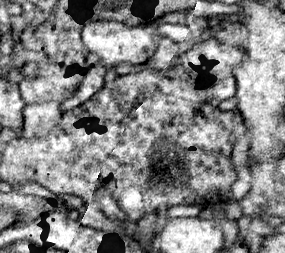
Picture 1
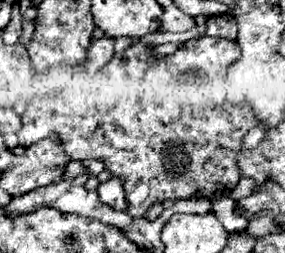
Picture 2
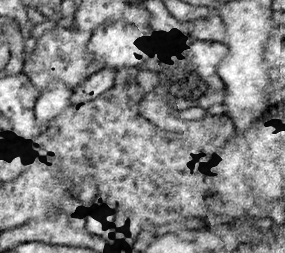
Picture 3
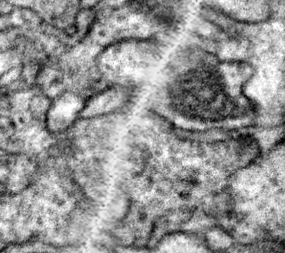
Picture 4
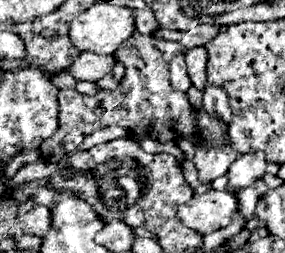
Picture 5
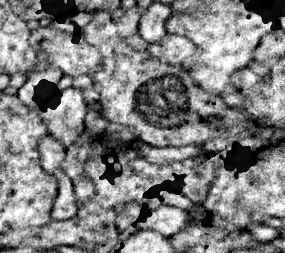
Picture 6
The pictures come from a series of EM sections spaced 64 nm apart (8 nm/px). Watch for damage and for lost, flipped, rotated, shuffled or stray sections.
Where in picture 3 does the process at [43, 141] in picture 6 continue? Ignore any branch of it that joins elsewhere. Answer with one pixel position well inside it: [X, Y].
[87, 194]

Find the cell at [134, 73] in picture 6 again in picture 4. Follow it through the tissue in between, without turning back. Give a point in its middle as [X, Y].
[211, 97]

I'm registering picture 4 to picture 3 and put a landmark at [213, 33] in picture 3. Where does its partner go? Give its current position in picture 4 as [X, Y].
[241, 54]

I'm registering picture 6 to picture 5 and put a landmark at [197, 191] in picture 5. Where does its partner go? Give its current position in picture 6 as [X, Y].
[90, 79]

